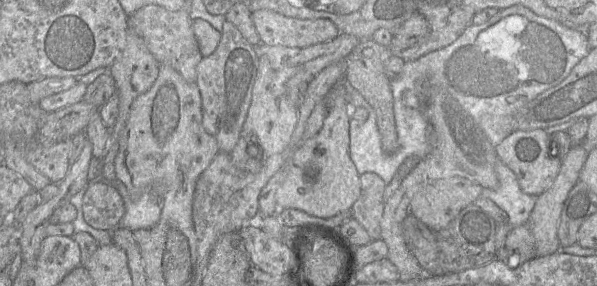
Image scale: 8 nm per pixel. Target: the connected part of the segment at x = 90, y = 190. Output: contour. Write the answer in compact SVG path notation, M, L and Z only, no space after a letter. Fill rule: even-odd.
M90 181L85 187L82 211L86 223L91 227L110 230L117 228L126 208L121 194L113 184Z

